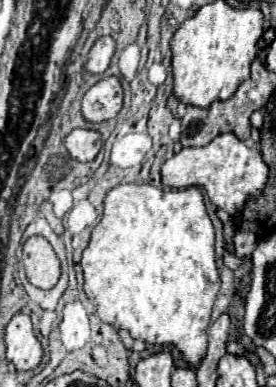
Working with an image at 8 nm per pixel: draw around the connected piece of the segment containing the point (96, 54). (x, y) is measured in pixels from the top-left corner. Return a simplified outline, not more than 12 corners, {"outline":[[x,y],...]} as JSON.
{"outline":[[100,37],[88,53],[86,71],[102,73],[114,55],[114,39]]}

